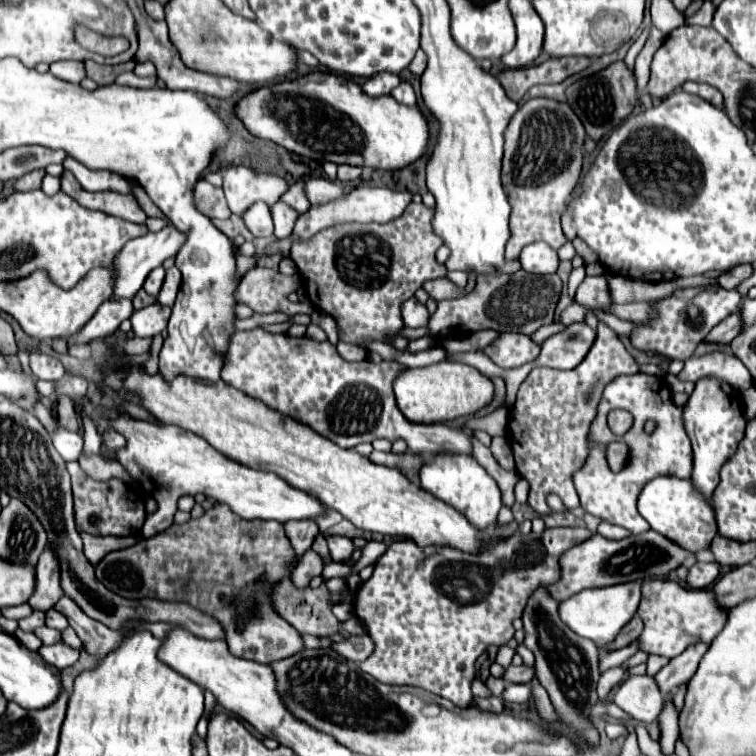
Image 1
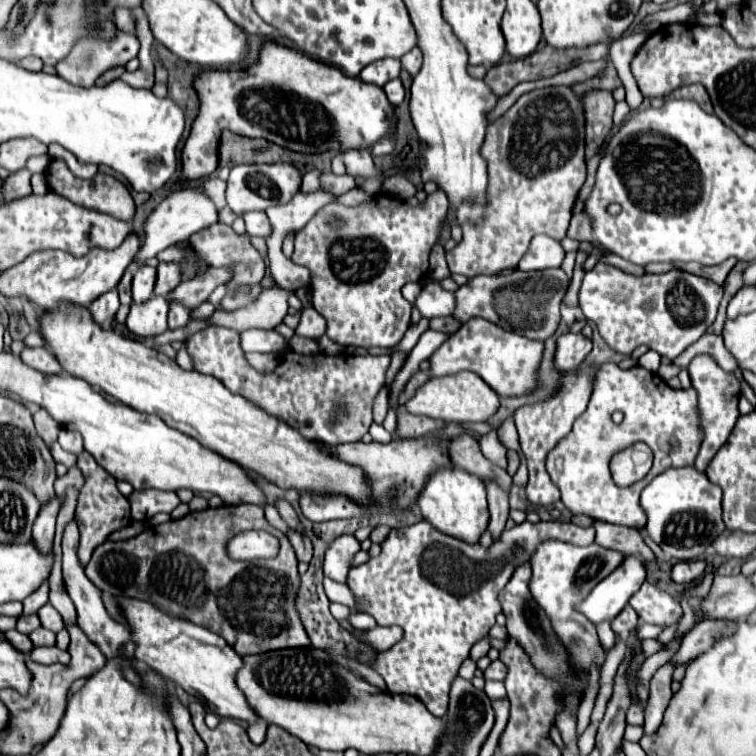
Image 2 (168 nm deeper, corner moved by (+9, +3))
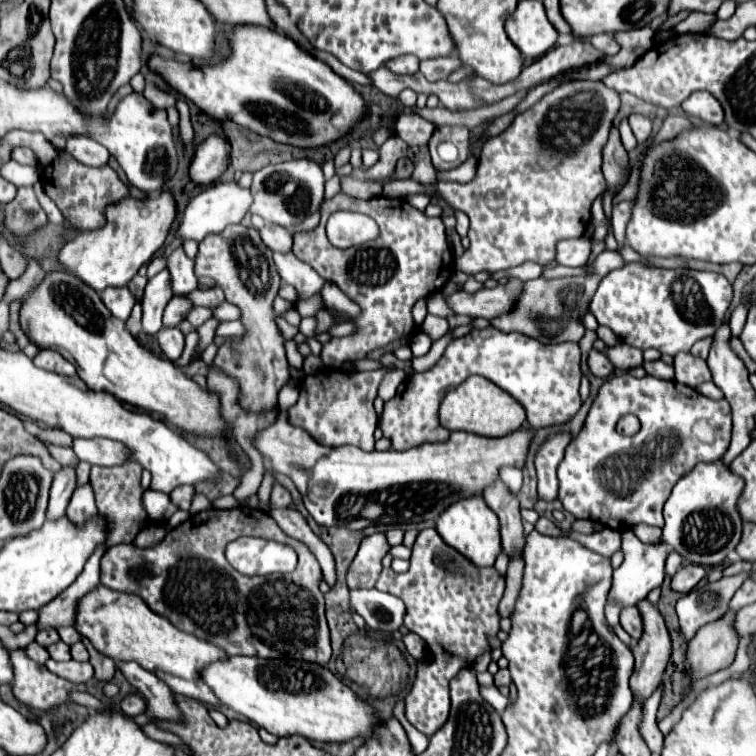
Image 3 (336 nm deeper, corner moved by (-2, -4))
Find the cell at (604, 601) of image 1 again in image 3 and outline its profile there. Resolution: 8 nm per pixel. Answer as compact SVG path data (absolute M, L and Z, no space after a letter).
M631 529L621 533L621 549L625 553L625 561L621 563L619 569L615 569L611 593L607 597L607 603L617 605L619 609L637 605L639 601L643 601L647 597L649 591L661 587L663 577L665 577L665 557L669 553L665 543L659 543L659 545L645 545L645 543L641 543Z

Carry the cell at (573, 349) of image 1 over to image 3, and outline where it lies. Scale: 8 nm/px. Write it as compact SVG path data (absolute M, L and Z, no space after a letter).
M591 349L589 357L587 357L587 365L589 365L589 371L595 375L595 377L609 377L613 373L613 363L607 359L605 353L601 351L595 351Z

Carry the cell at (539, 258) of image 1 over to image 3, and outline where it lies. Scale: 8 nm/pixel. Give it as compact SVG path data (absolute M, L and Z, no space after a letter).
M587 237L559 241L557 243L557 255L555 261L565 267L583 267L587 263L587 257L591 253L591 241Z

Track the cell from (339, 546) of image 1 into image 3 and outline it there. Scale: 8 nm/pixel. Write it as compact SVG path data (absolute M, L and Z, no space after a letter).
M373 533L365 537L359 545L359 551L349 565L347 571L347 587L349 589L371 589L375 585L375 579L381 571L381 559L387 555L389 543L385 541L383 533Z

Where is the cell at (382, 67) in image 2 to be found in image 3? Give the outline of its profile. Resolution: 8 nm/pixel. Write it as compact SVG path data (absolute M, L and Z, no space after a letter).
M401 55L399 59L391 59L385 67L395 75L411 75L419 71L419 59L413 55Z

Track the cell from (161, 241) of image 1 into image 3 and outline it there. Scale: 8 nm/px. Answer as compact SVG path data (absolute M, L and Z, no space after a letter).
M231 181L231 183L213 183L205 191L201 191L197 197L189 199L189 203L183 211L183 217L179 221L175 239L179 239L179 241L197 241L199 243L211 233L221 233L227 225L239 223L245 217L249 205L251 205L249 189L241 189L235 181Z

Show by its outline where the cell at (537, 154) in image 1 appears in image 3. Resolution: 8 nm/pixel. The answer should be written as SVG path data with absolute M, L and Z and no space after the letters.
M571 81L571 83L563 83L559 85L555 91L547 93L541 101L537 101L531 109L527 109L525 113L517 115L513 119L513 123L499 135L491 137L483 151L481 151L481 159L479 159L479 171L475 175L473 181L469 183L455 183L455 181L437 181L435 185L421 185L413 179L406 180L394 180L386 183L383 186L382 195L389 198L405 198L411 194L425 194L439 195L445 203L451 203L451 207L467 213L467 217L471 219L471 229L469 229L469 239L471 239L471 247L457 259L457 269L467 273L467 275L477 275L481 271L487 271L487 273L497 273L497 271L507 271L507 269L513 269L513 267L519 267L527 261L533 261L533 263L539 263L539 265L547 265L555 259L555 243L561 241L561 239L577 239L585 233L585 229L589 227L589 221L591 221L591 203L607 189L607 183L605 183L605 177L601 173L601 149L603 149L603 143L607 143L607 135L609 135L609 129L613 125L613 117L619 109L619 93L617 91L611 91L607 87L603 87L599 81Z

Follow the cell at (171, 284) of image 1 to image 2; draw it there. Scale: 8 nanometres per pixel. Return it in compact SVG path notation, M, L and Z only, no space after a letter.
M160 262L158 264L158 280L156 280L154 294L156 296L168 296L180 282L182 282L180 268L176 268L176 264Z

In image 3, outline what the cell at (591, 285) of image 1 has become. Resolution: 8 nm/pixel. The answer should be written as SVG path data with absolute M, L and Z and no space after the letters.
M639 263L623 265L607 273L591 299L589 311L601 325L607 325L623 343L637 349L657 349L667 355L689 351L695 341L713 337L723 325L731 305L733 289L719 273L693 269L659 269Z

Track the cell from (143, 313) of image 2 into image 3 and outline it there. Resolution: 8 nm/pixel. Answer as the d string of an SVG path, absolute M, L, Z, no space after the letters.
M161 327L155 337L157 337L159 347L163 349L163 353L165 353L171 361L177 361L177 359L181 357L185 335L183 335L177 327Z

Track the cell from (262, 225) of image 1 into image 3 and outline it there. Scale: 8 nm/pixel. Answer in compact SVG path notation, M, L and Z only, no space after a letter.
M267 223L267 225L265 225L259 233L261 233L263 243L265 243L271 251L281 251L281 253L291 251L291 245L293 245L293 235L291 235L291 231L287 231L285 227Z

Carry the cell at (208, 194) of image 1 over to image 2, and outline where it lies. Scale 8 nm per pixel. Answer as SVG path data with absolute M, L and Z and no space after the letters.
M210 176L206 180L202 180L200 184L204 188L204 192L214 200L214 204L218 208L224 208L226 206L226 198L224 198L224 192L226 192L226 182L220 180L218 176Z

